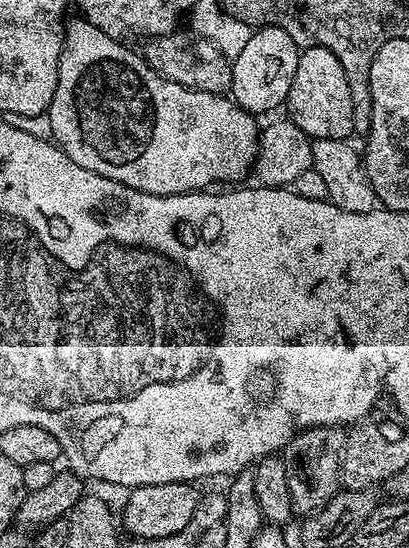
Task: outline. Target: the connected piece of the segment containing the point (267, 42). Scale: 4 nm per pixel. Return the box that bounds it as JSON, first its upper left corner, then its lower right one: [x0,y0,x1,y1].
[230,26,300,116]

